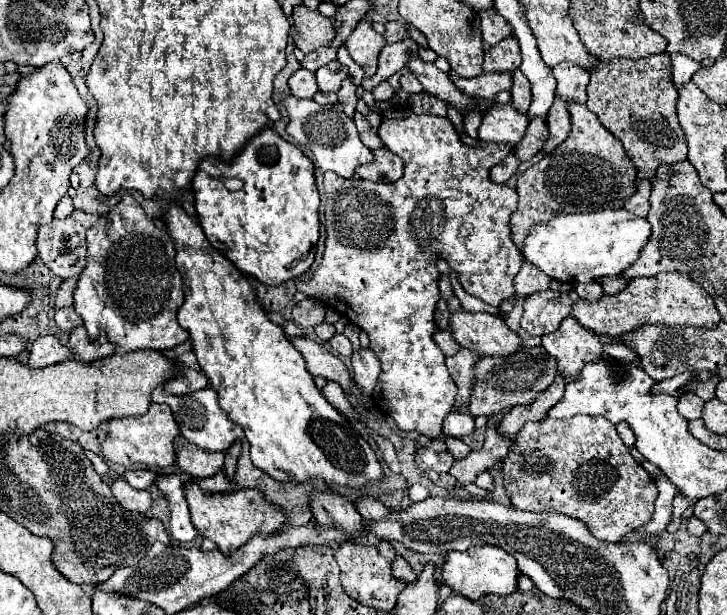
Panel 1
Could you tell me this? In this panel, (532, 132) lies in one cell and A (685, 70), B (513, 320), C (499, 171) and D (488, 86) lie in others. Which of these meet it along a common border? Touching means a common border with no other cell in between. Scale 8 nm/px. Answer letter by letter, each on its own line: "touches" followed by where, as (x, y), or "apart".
A: apart
B: apart
C: touches (516, 156)
D: apart

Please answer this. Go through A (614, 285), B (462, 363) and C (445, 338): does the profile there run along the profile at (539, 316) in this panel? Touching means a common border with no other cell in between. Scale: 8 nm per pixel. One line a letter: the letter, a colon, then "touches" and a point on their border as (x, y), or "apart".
A: apart
B: apart
C: apart

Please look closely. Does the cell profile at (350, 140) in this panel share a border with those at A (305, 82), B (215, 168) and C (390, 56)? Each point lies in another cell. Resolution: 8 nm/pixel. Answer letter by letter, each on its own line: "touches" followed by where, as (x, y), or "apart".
A: touches (299, 97)
B: touches (306, 152)
C: apart

